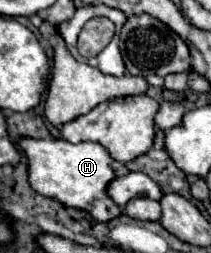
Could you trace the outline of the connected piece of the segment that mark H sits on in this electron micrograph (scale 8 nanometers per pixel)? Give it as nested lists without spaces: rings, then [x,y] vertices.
[[[20,138],[20,150],[24,152],[24,156],[28,158],[28,180],[30,180],[30,186],[42,194],[42,196],[48,196],[48,198],[56,198],[58,202],[62,202],[64,206],[70,206],[70,208],[80,208],[80,210],[86,210],[90,212],[98,222],[108,222],[116,216],[122,214],[122,208],[116,206],[110,196],[106,194],[106,184],[116,178],[116,176],[124,176],[128,174],[128,168],[122,164],[122,162],[116,162],[114,158],[108,156],[106,148],[102,148],[100,144],[96,142],[80,142],[80,144],[70,144],[66,140],[60,140],[60,138]]]

